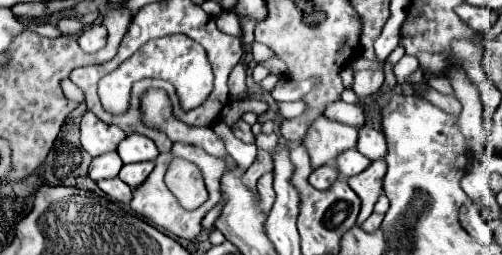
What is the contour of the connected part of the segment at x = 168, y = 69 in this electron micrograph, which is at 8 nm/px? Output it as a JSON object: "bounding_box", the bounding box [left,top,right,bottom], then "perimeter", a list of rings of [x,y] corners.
{"bounding_box":[99,35,213,113],"perimeter":[[[169,35],[169,37],[147,41],[137,53],[133,53],[113,73],[105,75],[99,81],[99,97],[101,97],[103,107],[111,113],[125,113],[129,107],[131,85],[139,79],[145,79],[145,77],[165,79],[165,81],[173,83],[183,109],[199,107],[209,97],[209,93],[213,89],[213,71],[207,61],[205,49],[197,41],[193,41],[185,35]]]}

